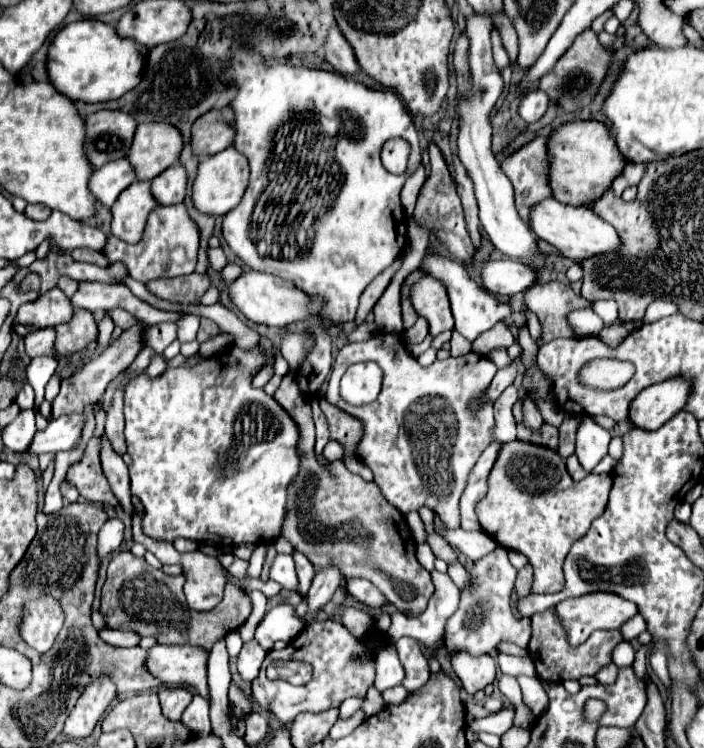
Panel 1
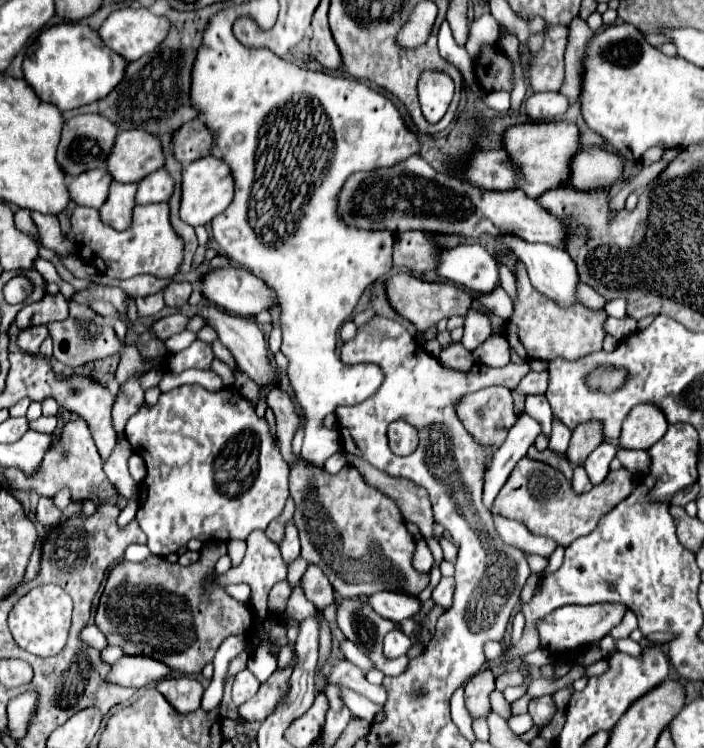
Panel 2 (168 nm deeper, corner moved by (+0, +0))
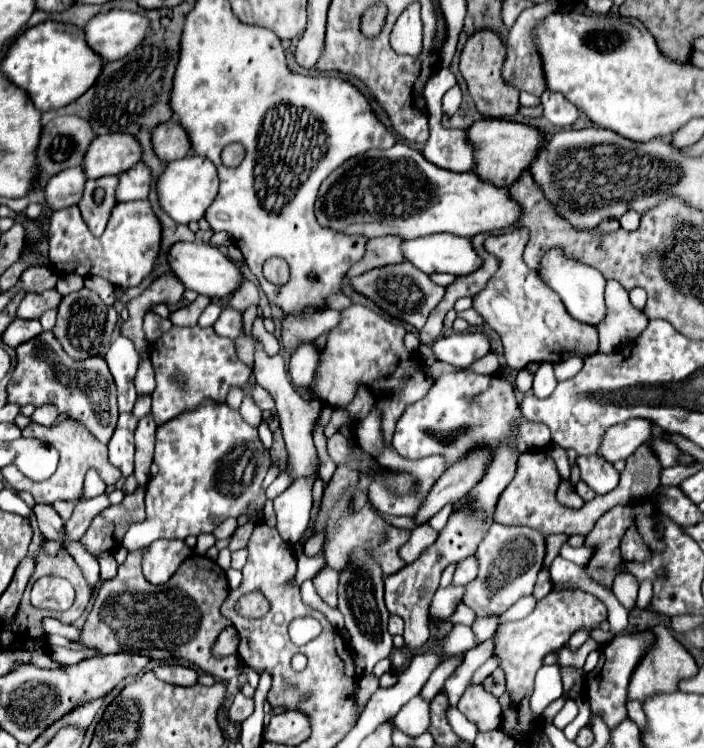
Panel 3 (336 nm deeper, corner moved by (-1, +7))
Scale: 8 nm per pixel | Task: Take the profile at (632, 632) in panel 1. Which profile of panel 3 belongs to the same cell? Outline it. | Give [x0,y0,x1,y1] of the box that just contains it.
[613,574,639,610]

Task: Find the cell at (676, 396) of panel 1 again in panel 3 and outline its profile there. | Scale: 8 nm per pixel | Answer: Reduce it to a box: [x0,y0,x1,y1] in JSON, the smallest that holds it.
[597,420,653,462]

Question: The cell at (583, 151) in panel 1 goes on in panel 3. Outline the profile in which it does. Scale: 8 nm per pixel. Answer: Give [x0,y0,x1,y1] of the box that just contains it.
[467,118,545,188]

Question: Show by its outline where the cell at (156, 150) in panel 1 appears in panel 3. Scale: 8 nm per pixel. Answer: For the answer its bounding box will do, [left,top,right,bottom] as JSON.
[83,132,141,178]

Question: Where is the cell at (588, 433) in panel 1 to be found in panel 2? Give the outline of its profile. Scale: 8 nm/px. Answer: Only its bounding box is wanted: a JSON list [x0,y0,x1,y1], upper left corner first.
[584,441,616,485]

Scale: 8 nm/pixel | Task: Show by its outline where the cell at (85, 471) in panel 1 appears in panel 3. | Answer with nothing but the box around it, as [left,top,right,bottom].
[1,416,121,504]

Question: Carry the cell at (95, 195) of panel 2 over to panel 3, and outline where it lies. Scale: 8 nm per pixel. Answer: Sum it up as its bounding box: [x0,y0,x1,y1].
[45,168,85,210]

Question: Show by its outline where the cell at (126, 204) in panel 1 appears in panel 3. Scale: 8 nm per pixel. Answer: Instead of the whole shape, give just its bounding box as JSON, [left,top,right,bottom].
[79,176,117,236]

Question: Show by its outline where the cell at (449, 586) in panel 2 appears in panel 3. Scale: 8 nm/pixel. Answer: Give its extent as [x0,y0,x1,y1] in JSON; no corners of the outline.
[453,556,477,586]

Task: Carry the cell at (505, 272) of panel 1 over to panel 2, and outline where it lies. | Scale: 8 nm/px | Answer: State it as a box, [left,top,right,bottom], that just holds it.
[436,245,500,293]

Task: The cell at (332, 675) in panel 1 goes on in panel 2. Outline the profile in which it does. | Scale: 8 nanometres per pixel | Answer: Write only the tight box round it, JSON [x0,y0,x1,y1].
[238,669,288,721]

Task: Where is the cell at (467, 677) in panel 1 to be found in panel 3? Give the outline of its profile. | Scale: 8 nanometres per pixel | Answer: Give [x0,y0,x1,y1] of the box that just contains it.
[457,684,501,732]

